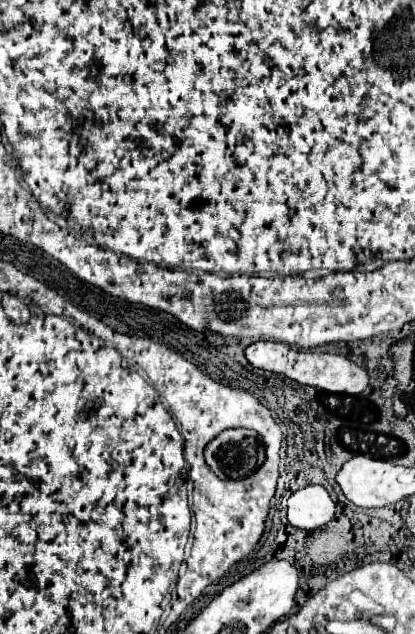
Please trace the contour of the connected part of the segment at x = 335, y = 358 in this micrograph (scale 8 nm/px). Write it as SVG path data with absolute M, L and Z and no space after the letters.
M254 342L246 348L246 360L262 370L270 370L282 376L288 376L300 384L316 386L326 392L338 392L338 394L360 394L368 386L368 374L364 368L360 368L352 360L340 354L316 354L316 352L302 352L296 348L290 348L280 342Z

